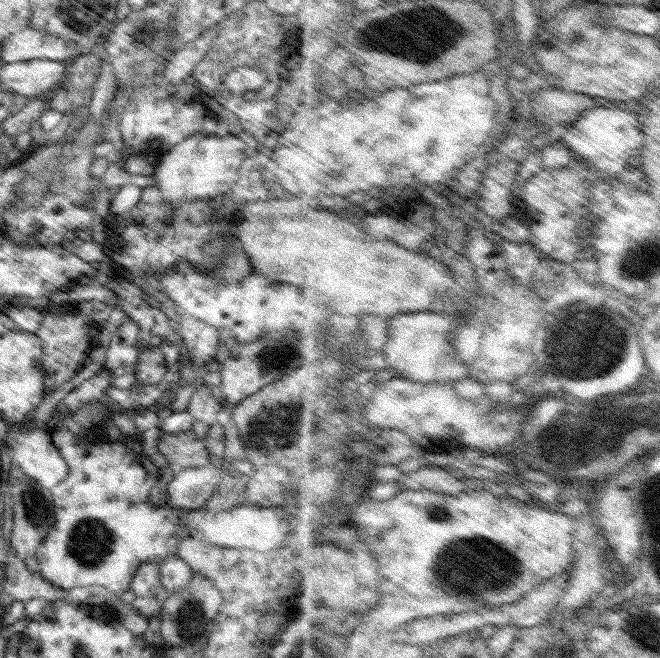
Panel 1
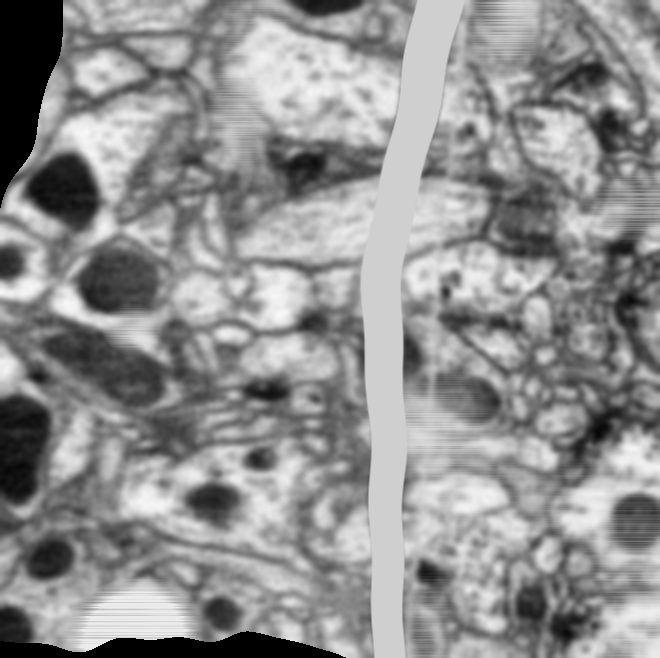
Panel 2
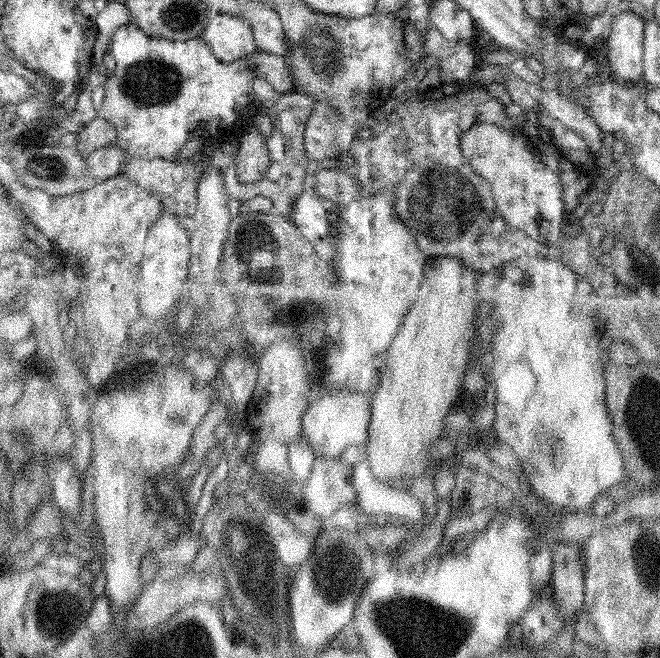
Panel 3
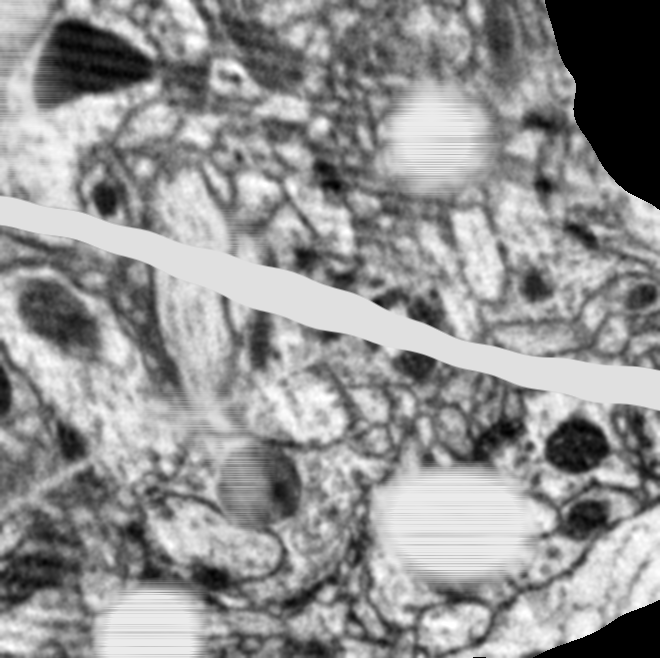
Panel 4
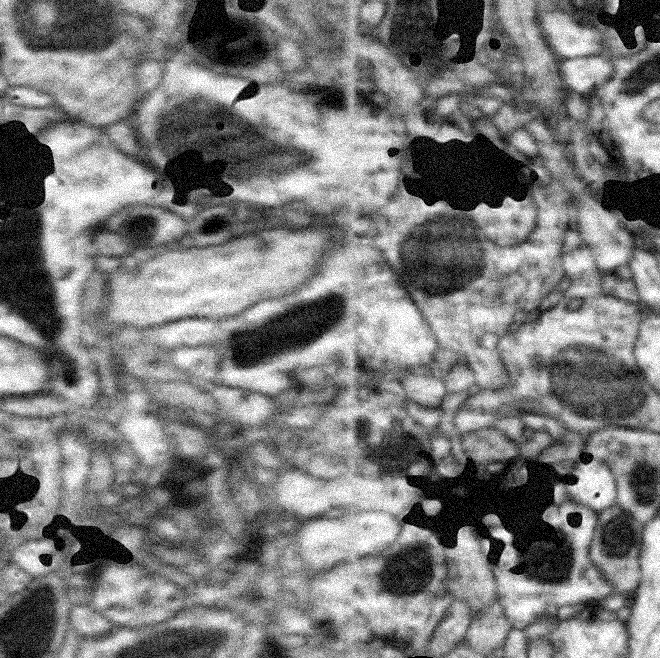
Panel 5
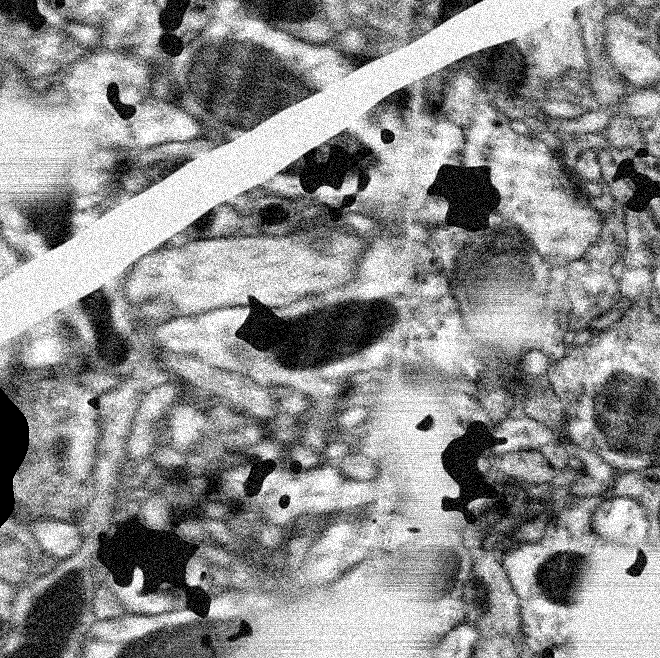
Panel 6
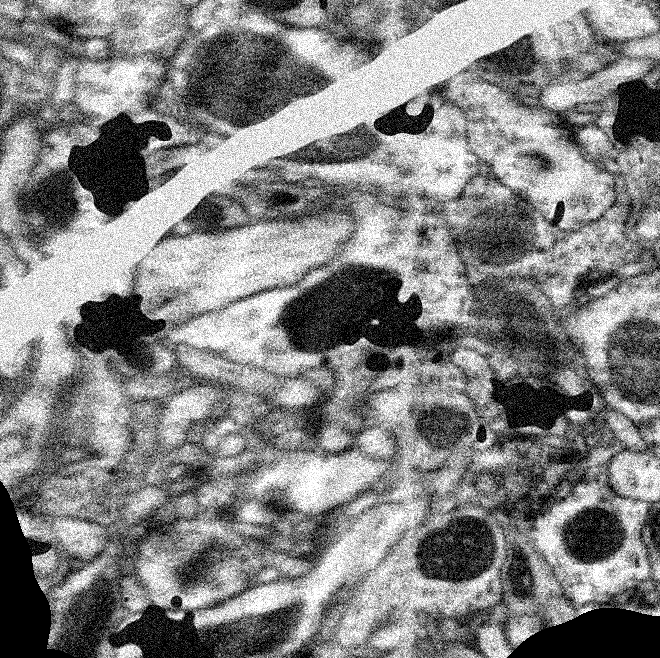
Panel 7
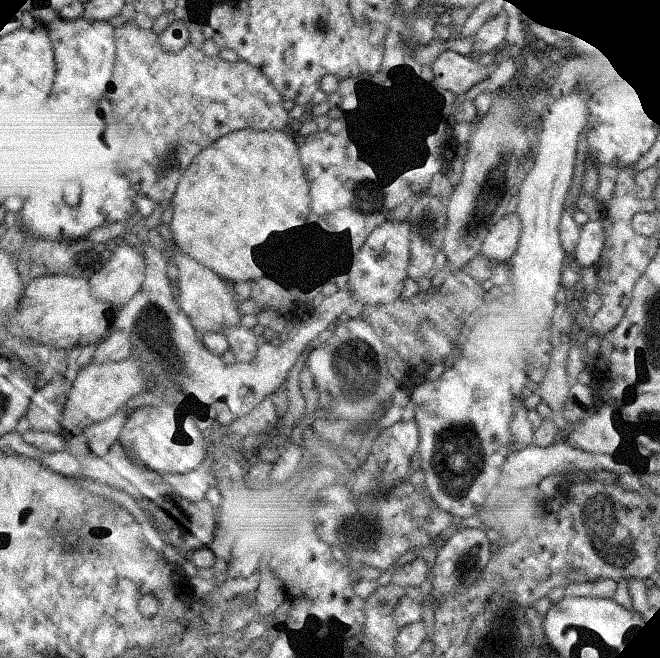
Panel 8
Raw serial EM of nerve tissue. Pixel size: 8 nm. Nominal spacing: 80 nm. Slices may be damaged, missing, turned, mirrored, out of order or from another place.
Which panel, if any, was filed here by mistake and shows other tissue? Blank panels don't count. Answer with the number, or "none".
8

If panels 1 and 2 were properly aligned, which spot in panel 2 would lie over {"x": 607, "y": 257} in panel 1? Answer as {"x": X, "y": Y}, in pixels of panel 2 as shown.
{"x": 105, "y": 191}

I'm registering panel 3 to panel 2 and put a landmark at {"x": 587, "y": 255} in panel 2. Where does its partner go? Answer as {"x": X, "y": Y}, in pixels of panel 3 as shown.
{"x": 416, "y": 137}

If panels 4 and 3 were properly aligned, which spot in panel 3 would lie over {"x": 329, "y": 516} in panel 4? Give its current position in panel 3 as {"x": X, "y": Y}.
{"x": 400, "y": 141}

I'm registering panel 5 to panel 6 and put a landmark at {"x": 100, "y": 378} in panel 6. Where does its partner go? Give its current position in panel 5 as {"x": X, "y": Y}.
{"x": 59, "y": 402}

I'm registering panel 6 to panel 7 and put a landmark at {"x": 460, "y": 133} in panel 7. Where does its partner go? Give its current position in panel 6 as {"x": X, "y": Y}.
{"x": 454, "y": 156}

